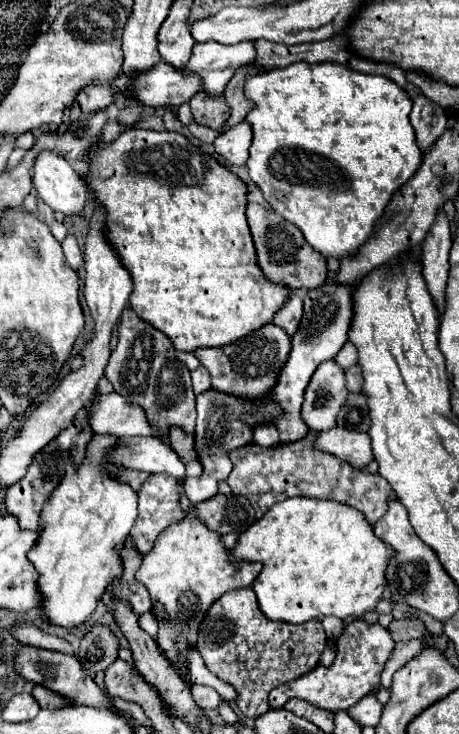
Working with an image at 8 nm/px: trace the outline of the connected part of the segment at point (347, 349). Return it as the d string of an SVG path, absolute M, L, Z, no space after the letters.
M346 342L346 344L342 346L342 350L334 356L334 360L336 360L336 364L338 364L340 368L350 368L350 366L356 362L356 346L352 346L350 342Z

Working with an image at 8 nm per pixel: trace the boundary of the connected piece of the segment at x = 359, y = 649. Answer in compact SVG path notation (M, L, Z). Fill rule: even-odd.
M356 620L346 626L344 634L336 642L338 654L336 660L328 668L318 665L312 672L300 676L300 678L286 683L286 686L278 686L270 692L270 704L272 706L284 706L290 698L306 700L318 708L324 708L332 714L338 710L348 710L354 706L360 698L374 692L380 682L380 672L384 670L386 660L394 652L394 640L390 632L380 624L366 624L362 620Z

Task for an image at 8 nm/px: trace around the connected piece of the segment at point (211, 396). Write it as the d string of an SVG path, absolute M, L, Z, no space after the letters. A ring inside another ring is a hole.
M214 388L196 396L198 418L196 418L196 430L194 430L194 448L198 452L198 460L204 472L200 478L188 478L184 482L184 492L192 504L204 502L218 494L218 484L224 482L232 472L230 452L236 448L244 448L246 444L252 442L254 426L248 426L248 422L244 422L244 416L252 416L252 412L260 410L262 406L264 404L260 400L248 400L248 398L232 396L226 392L216 392Z

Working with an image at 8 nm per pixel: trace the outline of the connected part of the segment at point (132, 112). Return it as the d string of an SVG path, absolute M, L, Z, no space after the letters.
M128 100L128 106L124 110L120 110L120 124L126 128L126 126L134 126L138 116L140 116L140 110L142 106L136 104L134 100Z

